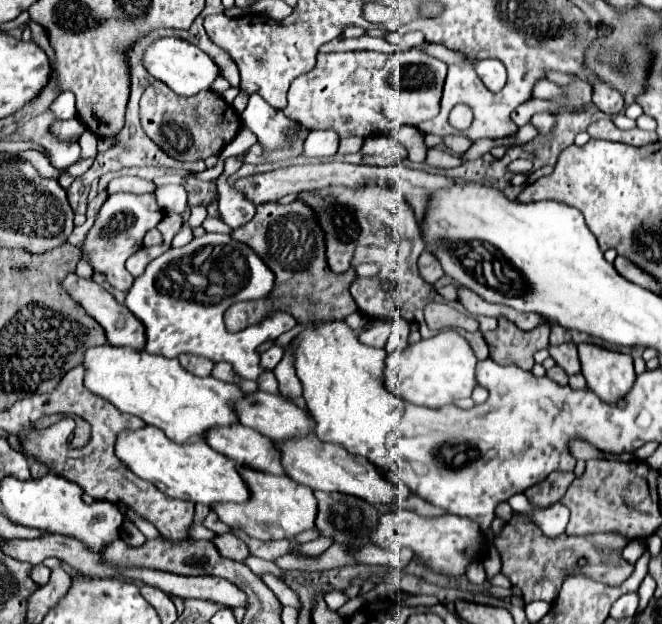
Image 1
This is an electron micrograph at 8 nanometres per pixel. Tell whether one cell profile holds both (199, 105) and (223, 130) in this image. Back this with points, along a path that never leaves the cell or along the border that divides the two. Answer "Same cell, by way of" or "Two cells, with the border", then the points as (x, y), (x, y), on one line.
Same cell, by way of (207, 123)

